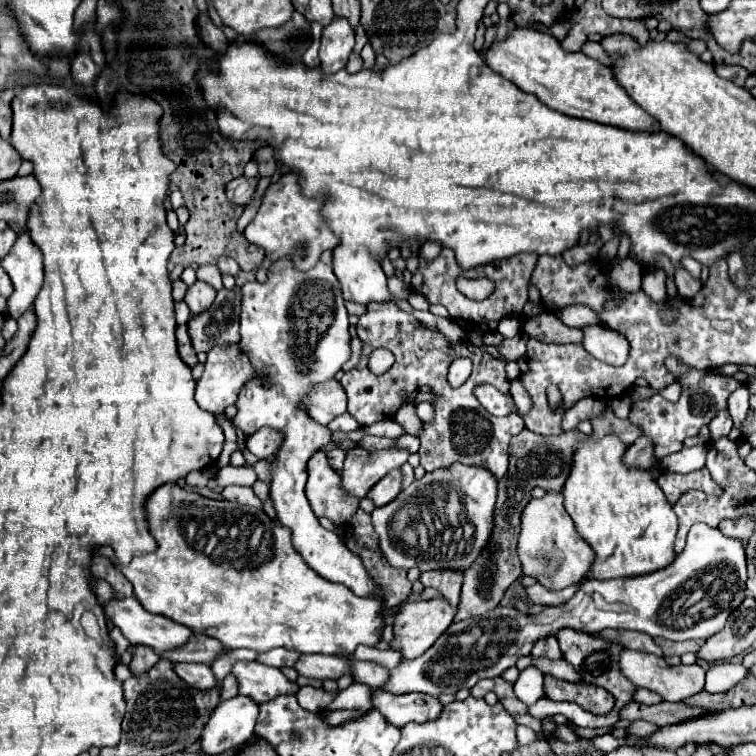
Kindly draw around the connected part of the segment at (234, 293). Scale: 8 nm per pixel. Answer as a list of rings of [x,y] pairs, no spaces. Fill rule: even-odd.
[[[221,288],[209,312],[191,316],[189,336],[197,352],[207,352],[215,344],[237,344],[239,334],[239,314],[241,314],[241,288],[233,290]]]

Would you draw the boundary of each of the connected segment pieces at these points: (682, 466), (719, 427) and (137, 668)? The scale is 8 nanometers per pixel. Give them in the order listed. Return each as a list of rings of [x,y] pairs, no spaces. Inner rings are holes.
[[[699,444],[699,446],[683,448],[675,454],[661,458],[657,462],[657,468],[667,470],[667,472],[675,472],[675,474],[687,474],[687,472],[701,470],[705,466],[705,456],[707,456],[707,448],[703,444]]]
[[[727,410],[717,412],[717,416],[709,424],[709,430],[711,430],[711,438],[713,440],[715,438],[721,438],[721,436],[727,436],[731,428],[733,428],[733,420],[729,418],[729,412]]]
[[[137,644],[135,650],[133,650],[133,660],[131,660],[131,672],[133,674],[143,674],[145,670],[151,670],[155,664],[157,664],[159,656],[149,650],[147,646],[143,644]]]

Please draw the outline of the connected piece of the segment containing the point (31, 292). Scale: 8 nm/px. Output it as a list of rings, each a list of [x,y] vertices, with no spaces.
[[[27,232],[17,238],[13,250],[1,260],[1,266],[13,282],[13,294],[9,296],[7,304],[11,318],[17,320],[25,310],[31,308],[43,286],[43,258]]]

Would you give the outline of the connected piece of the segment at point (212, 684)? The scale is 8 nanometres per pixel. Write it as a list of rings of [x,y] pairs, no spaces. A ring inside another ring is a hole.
[[[181,662],[181,664],[173,664],[173,670],[177,670],[177,676],[197,690],[213,690],[219,686],[211,666],[207,664],[183,664]]]

